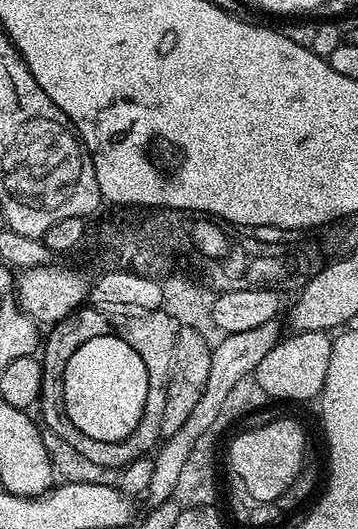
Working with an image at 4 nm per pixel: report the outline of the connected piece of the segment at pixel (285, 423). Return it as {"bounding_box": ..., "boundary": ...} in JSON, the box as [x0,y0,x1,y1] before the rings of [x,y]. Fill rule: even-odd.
{"bounding_box":[228,417,306,503],"boundary":[[[272,417],[269,418],[267,423],[263,423],[261,427],[249,427],[241,430],[241,432],[241,435],[228,447],[228,463],[232,466],[233,473],[240,478],[240,483],[244,486],[245,491],[243,491],[243,494],[247,498],[262,501],[263,503],[275,503],[278,496],[286,493],[286,489],[290,489],[294,477],[298,477],[298,473],[306,466],[304,431],[292,419]]]}

